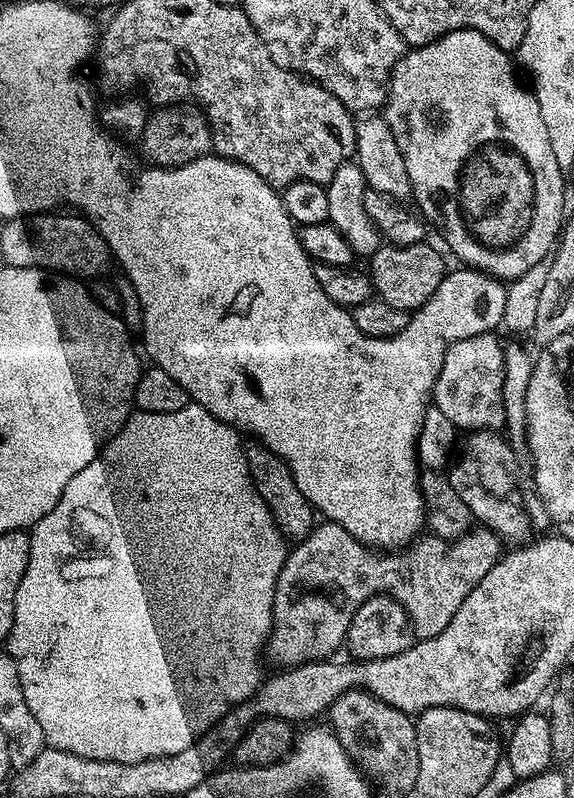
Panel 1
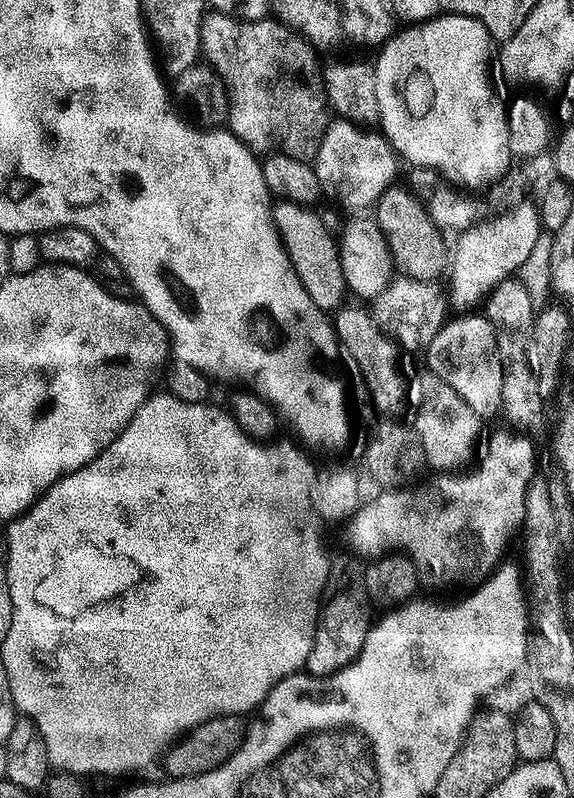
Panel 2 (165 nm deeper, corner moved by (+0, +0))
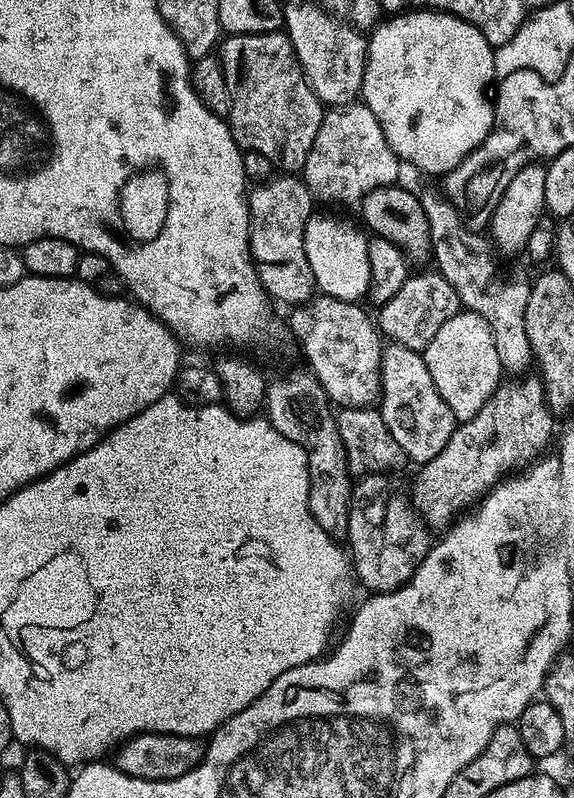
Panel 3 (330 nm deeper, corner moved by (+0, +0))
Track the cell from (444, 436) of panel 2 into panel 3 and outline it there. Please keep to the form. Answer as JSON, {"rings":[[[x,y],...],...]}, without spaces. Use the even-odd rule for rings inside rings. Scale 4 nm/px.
{"rings":[[[397,342],[385,343],[380,354],[378,411],[390,434],[394,434],[401,453],[407,459],[409,456],[416,466],[428,464],[430,458],[440,453],[458,423],[450,406],[442,402],[423,355]]]}

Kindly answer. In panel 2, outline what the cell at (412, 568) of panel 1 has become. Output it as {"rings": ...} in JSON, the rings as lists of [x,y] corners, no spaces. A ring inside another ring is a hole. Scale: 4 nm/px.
{"rings":[[[511,431],[496,432],[488,440],[488,449],[484,452],[484,461],[480,464],[480,472],[468,472],[465,476],[456,476],[460,474],[436,474],[433,480],[425,479],[417,492],[408,492],[412,490],[380,490],[377,491],[377,496],[373,500],[365,499],[361,503],[360,507],[352,513],[350,519],[347,521],[348,526],[348,540],[352,543],[352,548],[360,556],[368,556],[367,558],[380,558],[385,554],[395,553],[398,548],[404,548],[402,550],[403,555],[407,559],[412,561],[413,567],[416,568],[417,577],[421,581],[424,580],[428,584],[433,584],[436,588],[444,588],[447,584],[472,584],[468,586],[476,586],[481,582],[488,579],[489,575],[496,571],[498,565],[505,559],[504,547],[508,544],[508,539],[512,535],[517,535],[518,529],[521,527],[521,521],[524,518],[524,495],[527,494],[528,483],[530,483],[534,477],[534,471],[536,466],[536,458],[532,450],[533,442],[527,437],[513,434]]]}

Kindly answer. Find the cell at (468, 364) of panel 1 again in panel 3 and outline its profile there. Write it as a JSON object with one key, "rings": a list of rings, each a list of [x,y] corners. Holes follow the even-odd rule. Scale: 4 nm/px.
{"rings":[[[455,312],[438,329],[438,334],[434,334],[434,342],[424,348],[422,355],[442,402],[450,406],[457,422],[474,418],[474,414],[478,414],[478,410],[486,406],[490,394],[494,394],[502,379],[494,334],[491,333],[486,318],[482,318],[477,312]]]}

